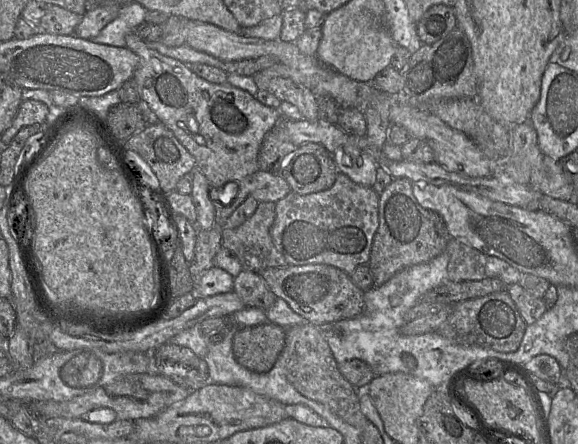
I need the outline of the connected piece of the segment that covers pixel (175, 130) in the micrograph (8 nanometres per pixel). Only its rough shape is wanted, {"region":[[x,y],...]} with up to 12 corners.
{"region":[[135,33],[126,48],[141,101],[207,181],[250,195],[281,119]]}

